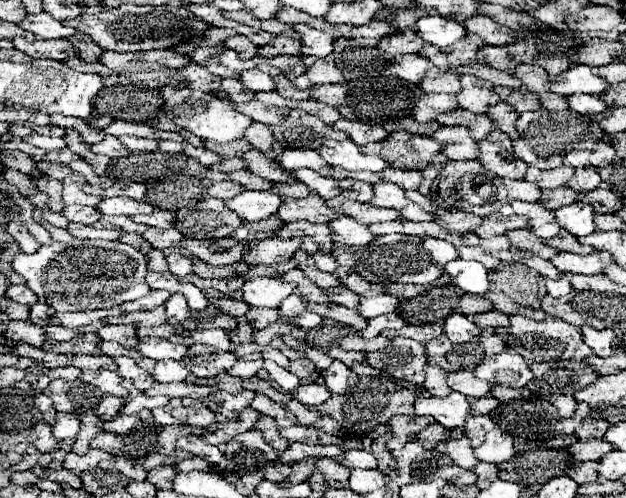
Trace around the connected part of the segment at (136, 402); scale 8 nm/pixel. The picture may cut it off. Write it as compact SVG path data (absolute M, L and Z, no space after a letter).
M125 381L123 383L125 387L127 387L127 391L129 391L129 395L123 399L123 407L121 407L121 413L127 413L127 415L131 415L131 413L139 413L141 409L155 409L155 407L161 407L161 405L165 405L169 399L167 397L147 397L147 395L143 395L141 391L137 391L137 389L133 389L133 385L129 383L129 381Z

